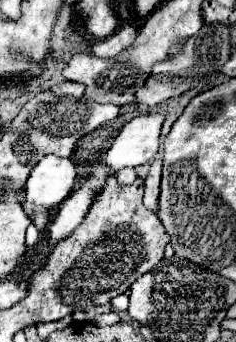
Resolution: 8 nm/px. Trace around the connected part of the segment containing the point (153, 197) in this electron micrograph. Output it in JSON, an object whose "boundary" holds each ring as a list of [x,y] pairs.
{"boundary":[[[157,158],[157,160],[151,164],[149,174],[147,174],[147,178],[145,178],[145,196],[143,196],[145,206],[147,206],[149,210],[153,210],[153,212],[155,212],[155,208],[157,208],[159,182],[161,182],[161,160]]]}

